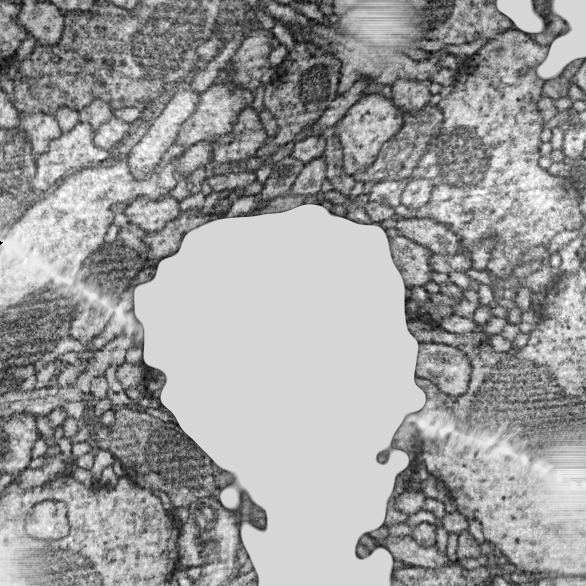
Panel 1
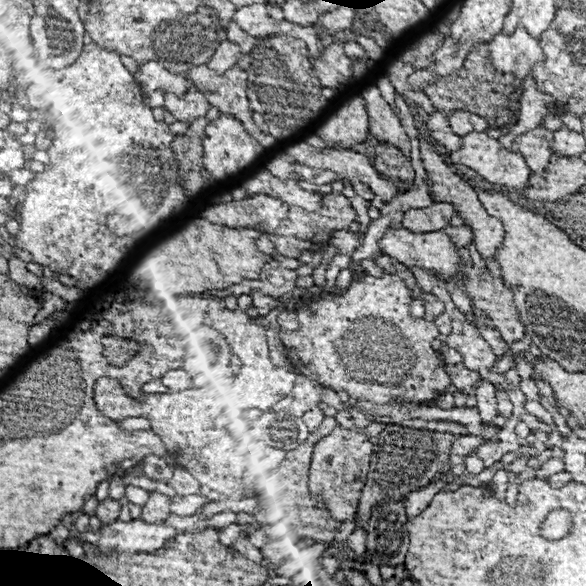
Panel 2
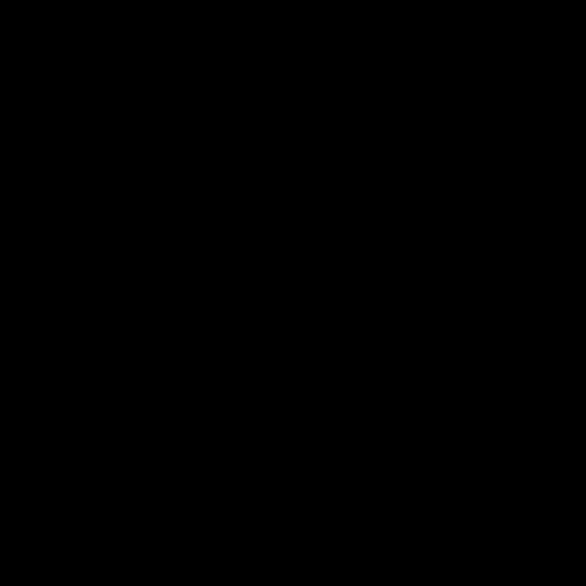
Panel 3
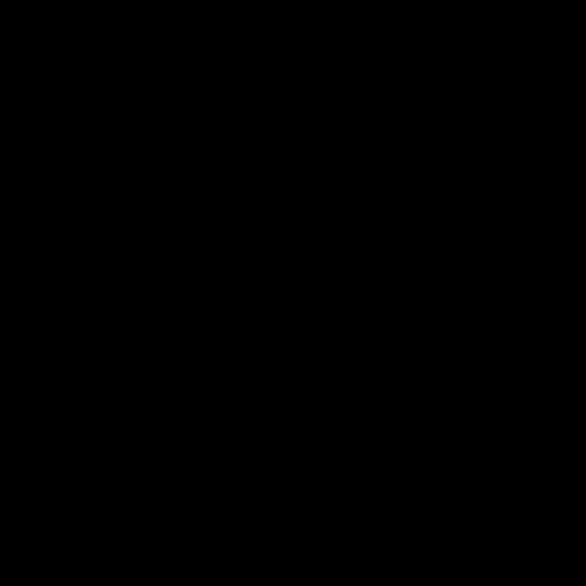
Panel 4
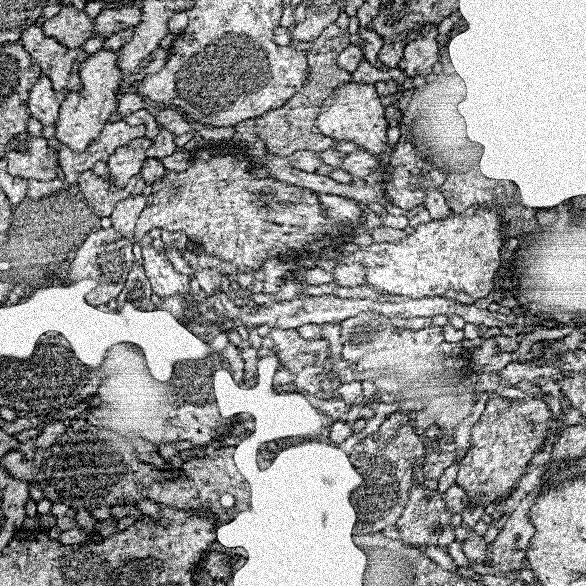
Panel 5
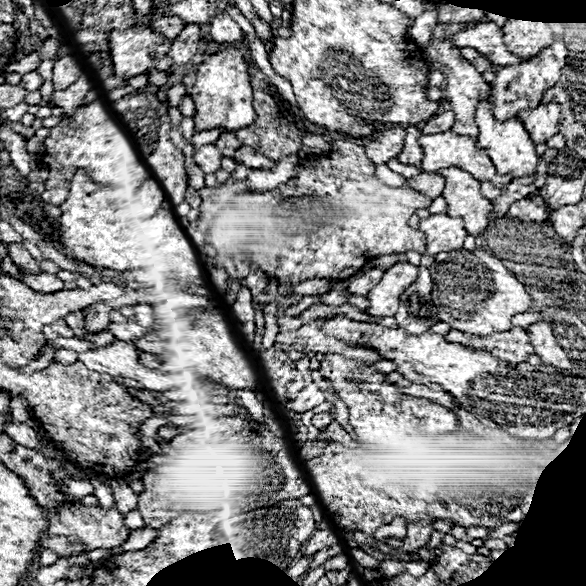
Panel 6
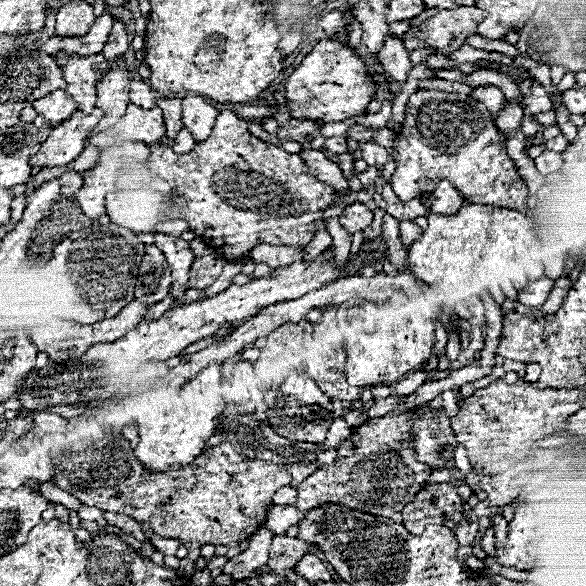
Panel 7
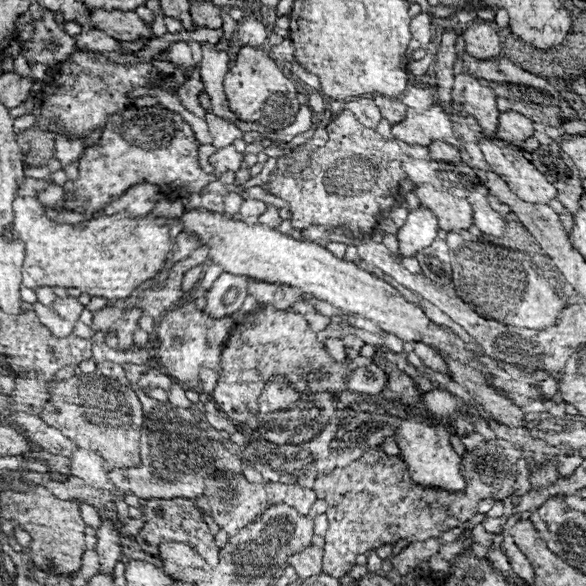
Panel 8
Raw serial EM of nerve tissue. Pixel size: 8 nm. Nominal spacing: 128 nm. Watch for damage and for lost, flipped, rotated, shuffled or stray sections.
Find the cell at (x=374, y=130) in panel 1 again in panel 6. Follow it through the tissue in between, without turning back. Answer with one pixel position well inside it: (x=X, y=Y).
(x=223, y=91)

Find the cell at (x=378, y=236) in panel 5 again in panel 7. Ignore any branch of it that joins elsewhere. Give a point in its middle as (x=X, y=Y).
(x=408, y=232)

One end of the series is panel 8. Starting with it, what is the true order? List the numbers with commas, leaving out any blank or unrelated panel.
8, 7, 6, 5, 2, 1

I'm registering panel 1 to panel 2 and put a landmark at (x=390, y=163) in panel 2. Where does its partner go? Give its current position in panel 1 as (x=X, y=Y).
(x=185, y=163)

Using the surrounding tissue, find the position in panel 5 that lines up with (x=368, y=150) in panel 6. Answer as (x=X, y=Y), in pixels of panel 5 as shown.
(x=200, y=127)

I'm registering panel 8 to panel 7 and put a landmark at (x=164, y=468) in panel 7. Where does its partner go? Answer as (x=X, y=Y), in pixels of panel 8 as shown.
(x=424, y=464)

